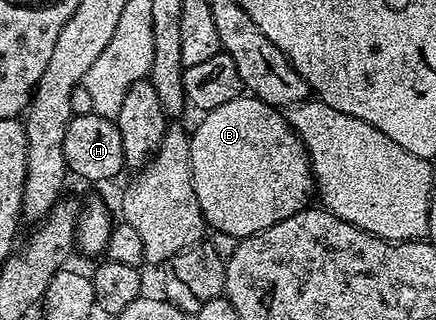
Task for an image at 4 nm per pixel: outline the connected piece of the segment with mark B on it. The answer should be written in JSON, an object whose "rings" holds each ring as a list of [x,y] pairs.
{"rings":[[[242,95],[231,99],[231,103],[223,103],[223,107],[208,110],[202,117],[205,118],[189,138],[191,175],[195,199],[199,199],[201,213],[210,230],[218,229],[232,239],[253,237],[310,204],[315,182],[309,153],[280,108],[263,103],[255,96]]]}

